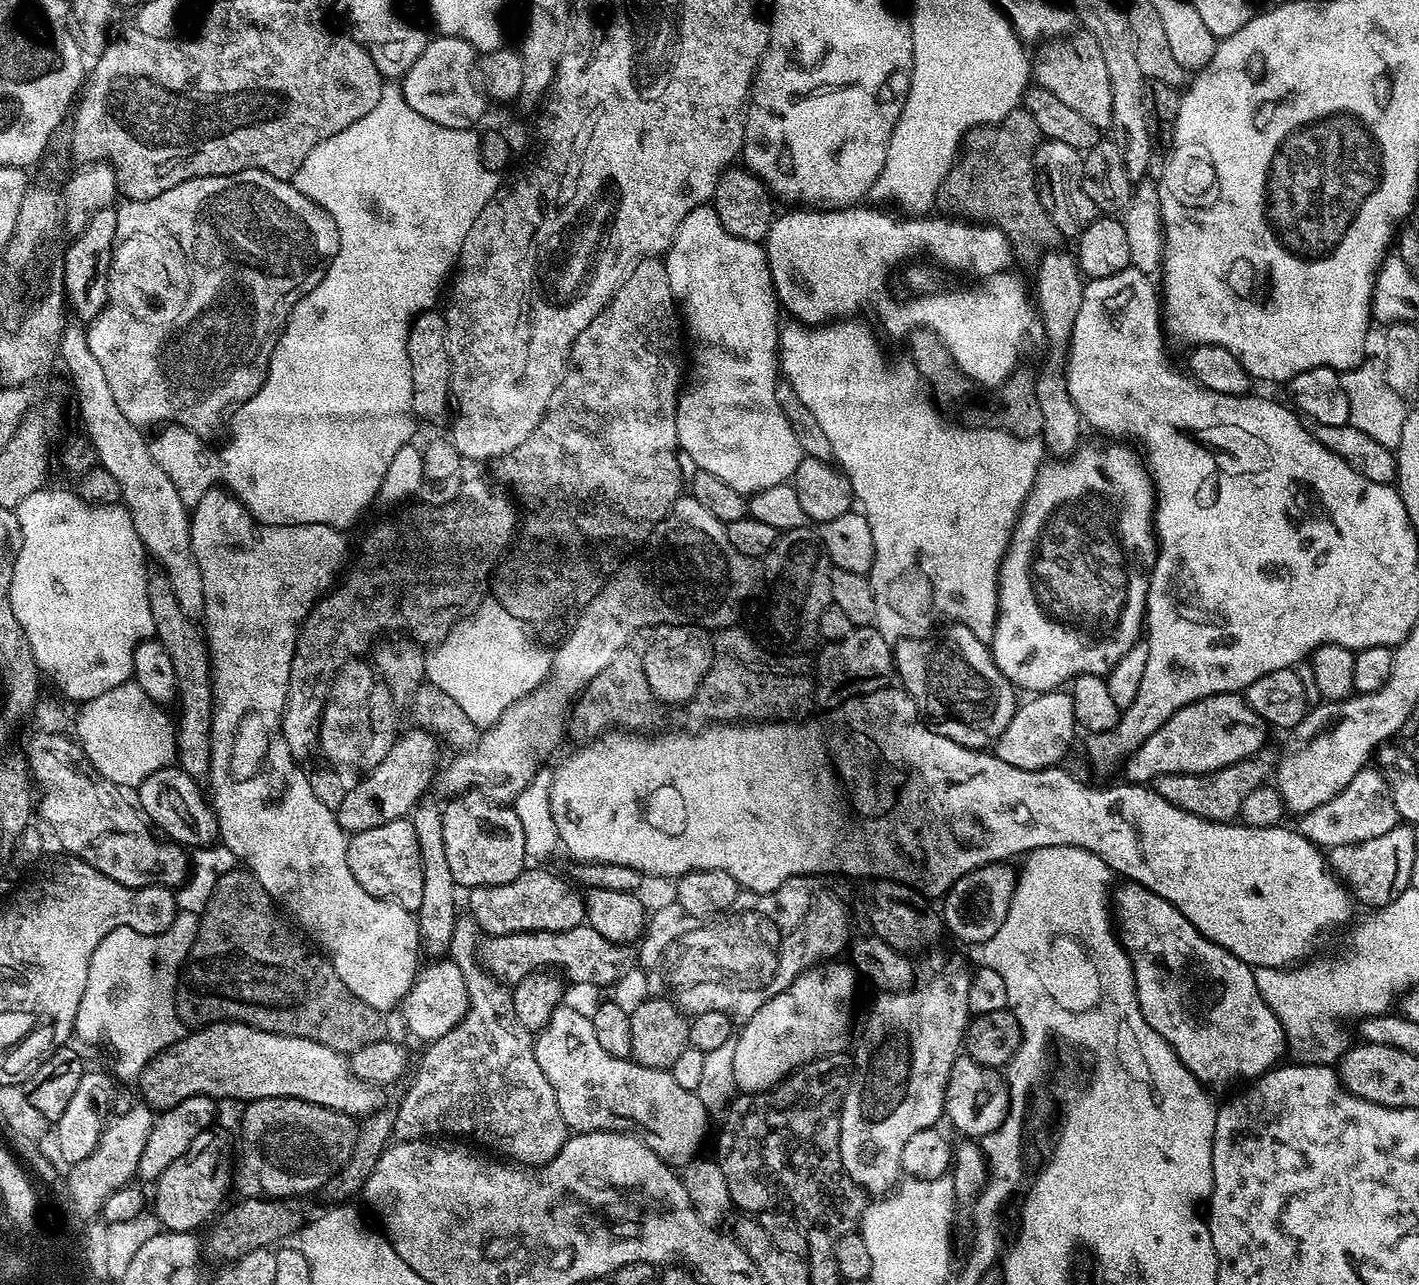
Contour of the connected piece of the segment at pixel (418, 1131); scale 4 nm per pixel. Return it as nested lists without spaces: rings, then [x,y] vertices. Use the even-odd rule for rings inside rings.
[[[464,918],[457,919],[454,938],[450,940],[450,953],[454,954],[456,965],[464,969],[464,981],[466,982],[466,990],[468,991],[468,1012],[458,1022],[458,1026],[454,1026],[454,1030],[442,1034],[442,1038],[431,1041],[425,1047],[428,1049],[425,1050],[424,1057],[420,1060],[420,1069],[416,1072],[416,1081],[409,1086],[408,1093],[401,1100],[400,1106],[398,1105],[395,1109],[396,1126],[394,1136],[397,1141],[440,1138],[440,1135],[465,1136],[466,1139],[473,1140],[476,1144],[485,1144],[486,1147],[493,1148],[494,1151],[501,1152],[504,1156],[509,1156],[512,1159],[509,1161],[515,1162],[517,1165],[539,1166],[541,1164],[549,1164],[560,1153],[564,1143],[568,1141],[570,1130],[562,1118],[562,1110],[558,1110],[558,1098],[554,1098],[554,1086],[550,1086],[546,1074],[542,1074],[542,1066],[538,1066],[533,1033],[528,1031],[526,1026],[518,1020],[518,1015],[515,1014],[511,991],[505,985],[501,984],[500,981],[489,976],[478,963],[476,951],[481,936],[482,933],[477,928],[475,920],[471,918],[465,918],[465,920]]]

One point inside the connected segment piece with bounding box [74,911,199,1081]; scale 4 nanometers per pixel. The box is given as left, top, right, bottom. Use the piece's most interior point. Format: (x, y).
(129, 1001)

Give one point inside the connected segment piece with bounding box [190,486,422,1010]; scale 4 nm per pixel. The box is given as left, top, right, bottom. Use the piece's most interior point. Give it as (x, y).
(260, 581)

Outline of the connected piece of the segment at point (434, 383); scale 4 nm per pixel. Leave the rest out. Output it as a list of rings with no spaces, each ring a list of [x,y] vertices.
[[[428,309],[414,319],[409,327],[407,353],[412,378],[412,413],[421,421],[440,421],[450,410],[452,363],[448,348],[448,324],[441,311]]]

